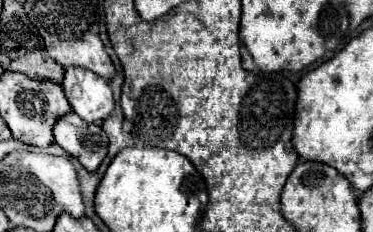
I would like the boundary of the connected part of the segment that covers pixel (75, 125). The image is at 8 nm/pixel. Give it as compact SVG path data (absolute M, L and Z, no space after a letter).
M69 111L53 125L53 141L75 157L85 169L95 171L107 155L107 135L95 123L85 123L77 113Z

